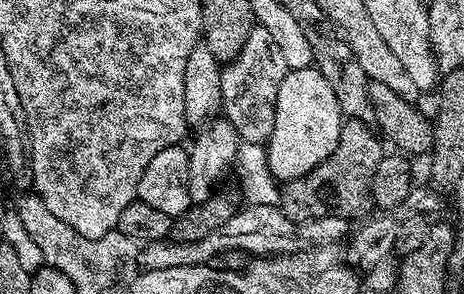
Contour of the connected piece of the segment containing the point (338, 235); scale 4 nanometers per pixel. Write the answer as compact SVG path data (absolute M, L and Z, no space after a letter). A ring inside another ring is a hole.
M271 205L246 206L238 210L235 218L221 230L203 237L203 241L175 243L169 239L156 239L140 248L139 263L144 270L175 269L179 265L208 264L224 251L244 251L253 257L272 257L274 255L294 255L314 245L333 245L344 240L350 234L350 220L339 217L319 217L308 223L293 223L281 211L280 207ZM350 227L350 229L349 229Z

